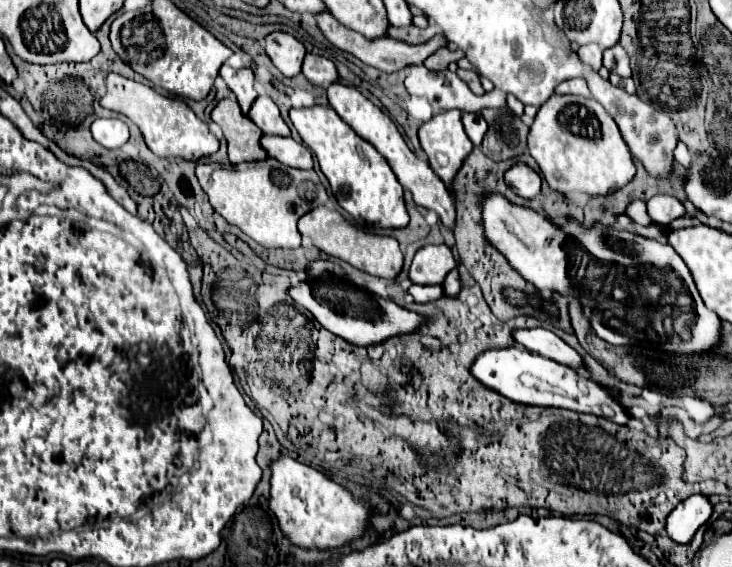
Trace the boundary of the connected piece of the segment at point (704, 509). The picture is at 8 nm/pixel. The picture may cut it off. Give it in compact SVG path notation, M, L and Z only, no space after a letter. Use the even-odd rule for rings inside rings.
M692 495L682 501L666 519L666 535L680 545L688 545L694 533L710 519L712 505L702 495Z

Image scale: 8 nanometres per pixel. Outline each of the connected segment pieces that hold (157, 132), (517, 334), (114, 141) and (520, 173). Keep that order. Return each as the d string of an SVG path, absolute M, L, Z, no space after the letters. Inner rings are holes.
M108 75L108 91L100 99L104 109L126 115L130 121L138 125L142 131L148 149L158 157L180 157L186 161L196 161L200 157L208 157L218 151L216 135L194 115L194 111L180 99L164 97L156 93L152 87L126 79L122 75Z
M534 327L534 329L512 329L512 339L522 345L524 349L528 349L530 353L538 353L546 359L552 359L556 363L564 363L572 369L580 369L582 367L582 359L580 355L568 347L558 335L554 335L548 329L542 327Z
M96 119L92 137L106 149L118 149L128 141L128 125L120 119Z
M518 163L510 167L504 175L506 185L522 199L534 199L540 193L540 177L528 165Z

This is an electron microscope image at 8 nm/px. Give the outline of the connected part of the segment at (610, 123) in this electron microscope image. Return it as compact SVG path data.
M552 95L538 109L528 133L528 147L544 179L558 193L580 191L592 197L606 195L624 187L636 173L632 155L614 119L598 101L578 95Z

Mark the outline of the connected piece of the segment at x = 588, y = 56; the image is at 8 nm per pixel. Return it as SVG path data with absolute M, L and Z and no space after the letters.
M588 44L581 46L577 54L580 60L584 63L591 65L595 70L599 70L602 67L602 51L597 44Z

